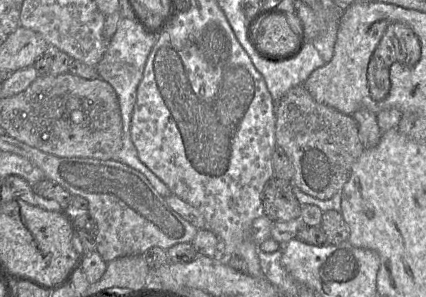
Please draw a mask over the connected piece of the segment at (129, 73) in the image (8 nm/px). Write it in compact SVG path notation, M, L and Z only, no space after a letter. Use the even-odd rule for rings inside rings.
M122 17L103 57L96 65L96 70L98 78L105 80L114 88L119 100L123 124L123 144L117 153L117 161L141 172L161 196L168 197L172 195L171 190L139 159L137 149L131 138L131 120L137 99L138 86L143 77L147 58L157 41L157 37L158 35L146 33L134 20Z

